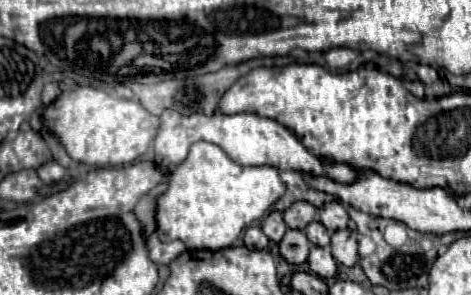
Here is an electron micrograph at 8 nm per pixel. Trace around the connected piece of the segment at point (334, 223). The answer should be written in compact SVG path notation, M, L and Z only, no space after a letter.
M333 200L333 202L323 204L323 206L317 210L317 220L319 220L323 226L327 226L329 232L335 232L335 230L347 228L349 214L347 214L345 206L343 206L339 200Z

